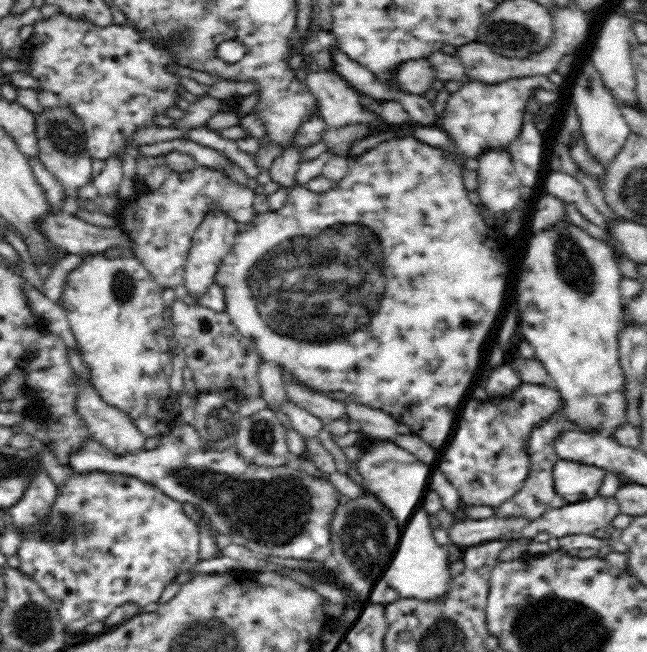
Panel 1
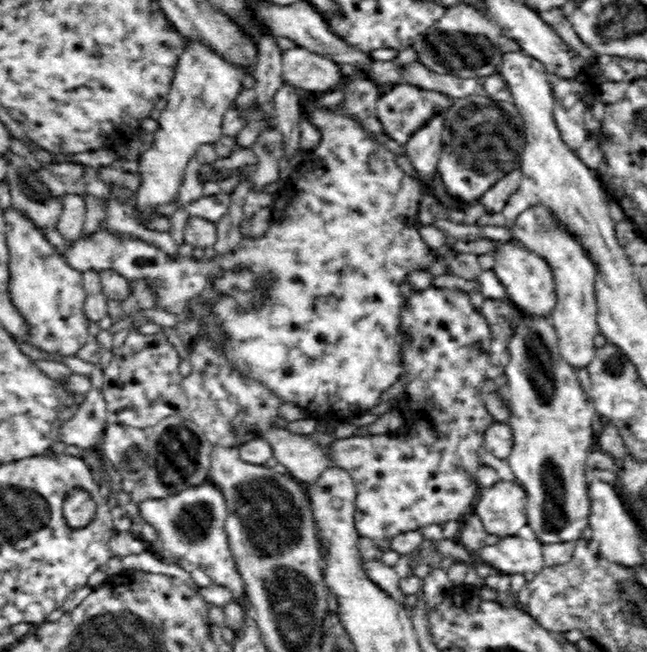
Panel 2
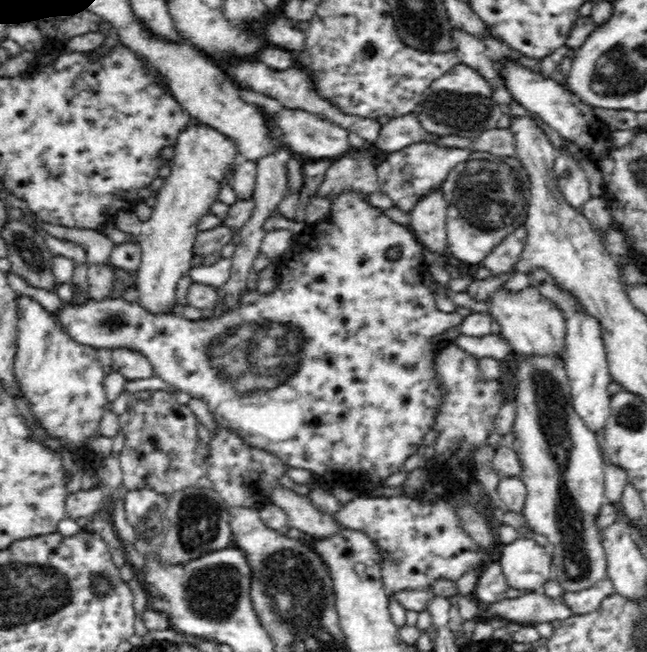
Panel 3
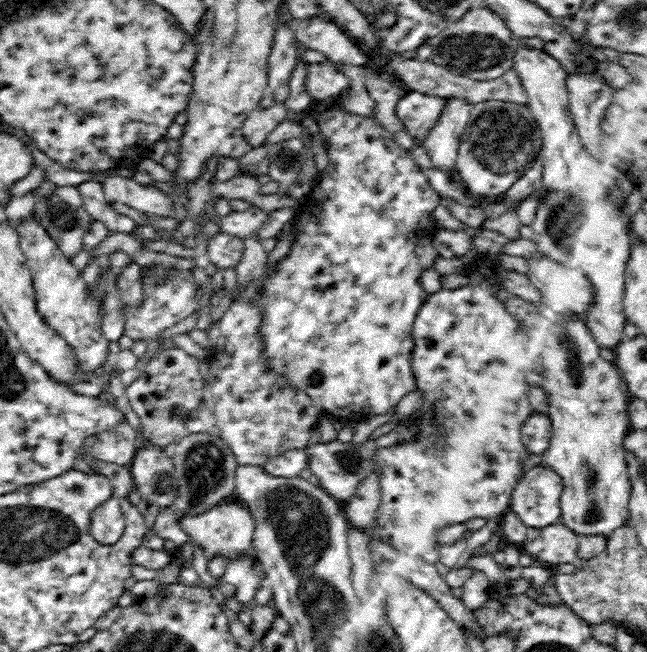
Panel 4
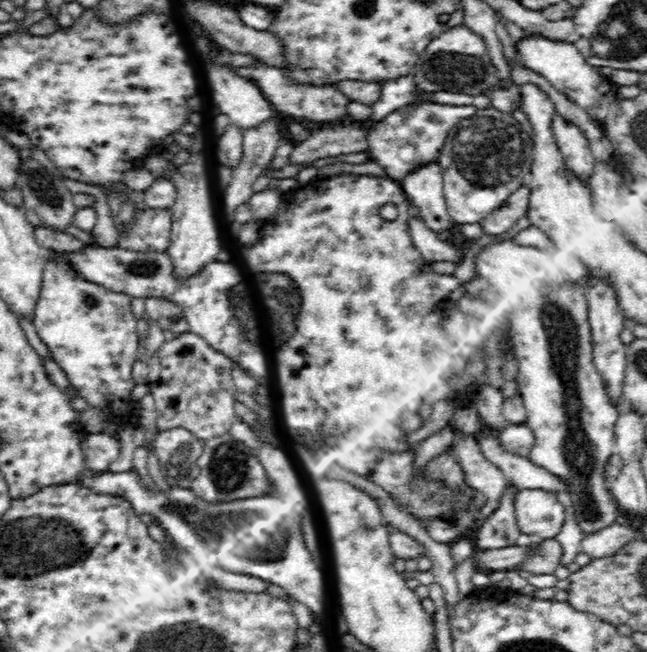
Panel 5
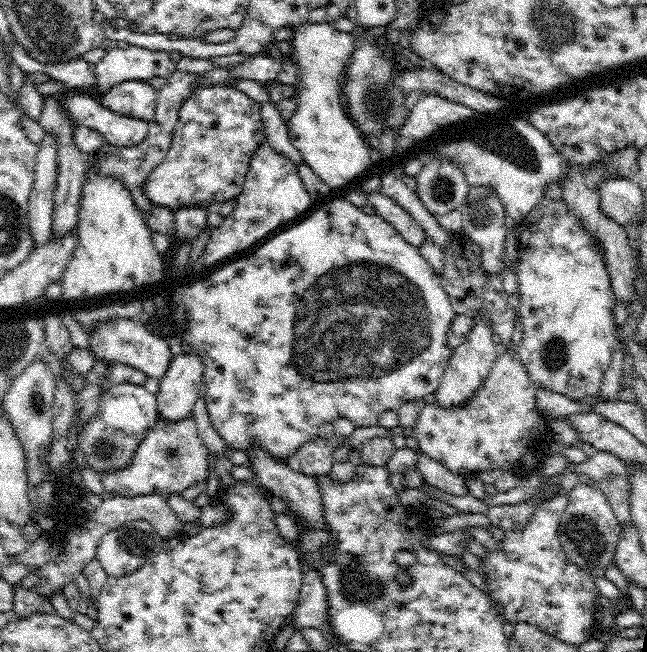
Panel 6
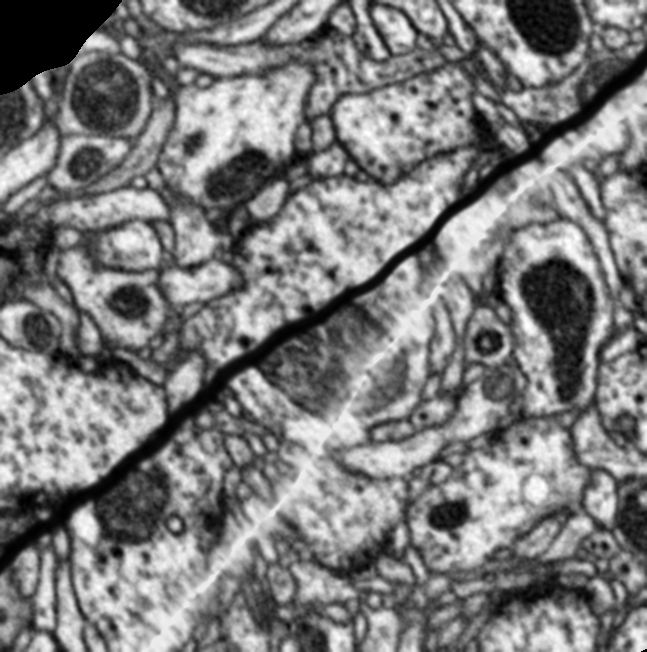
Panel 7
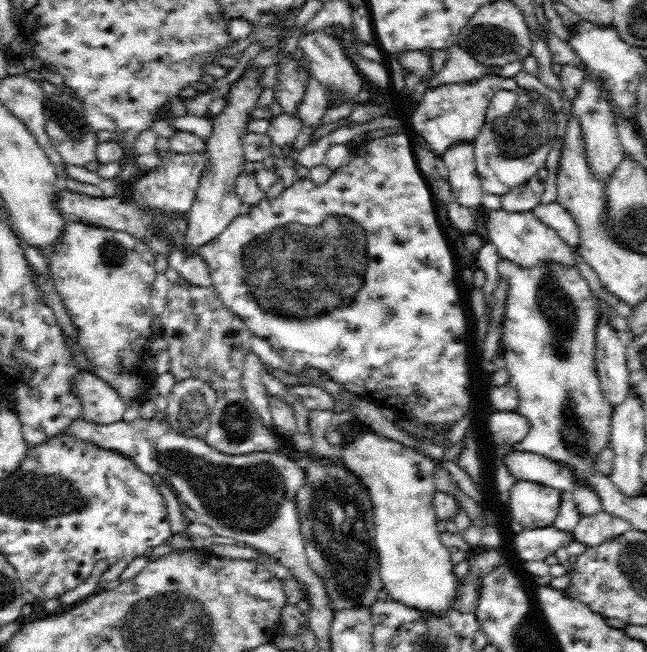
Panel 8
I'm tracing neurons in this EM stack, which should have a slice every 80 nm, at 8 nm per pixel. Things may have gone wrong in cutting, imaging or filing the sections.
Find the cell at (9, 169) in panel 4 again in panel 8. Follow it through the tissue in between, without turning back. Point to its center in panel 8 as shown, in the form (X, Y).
(23, 96)

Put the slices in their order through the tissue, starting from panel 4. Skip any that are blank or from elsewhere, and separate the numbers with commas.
4, 2, 3, 5, 8, 1, 6, 7

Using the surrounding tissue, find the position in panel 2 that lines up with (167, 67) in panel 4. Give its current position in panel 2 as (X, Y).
(152, 49)

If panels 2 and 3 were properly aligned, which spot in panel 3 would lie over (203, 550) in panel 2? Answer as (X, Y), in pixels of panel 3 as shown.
(225, 615)

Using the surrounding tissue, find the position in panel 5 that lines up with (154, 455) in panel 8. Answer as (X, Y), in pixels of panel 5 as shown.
(147, 505)

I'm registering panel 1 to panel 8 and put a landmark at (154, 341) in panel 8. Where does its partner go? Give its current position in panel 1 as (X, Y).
(170, 362)

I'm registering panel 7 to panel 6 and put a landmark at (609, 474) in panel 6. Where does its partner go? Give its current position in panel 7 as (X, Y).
(377, 634)

